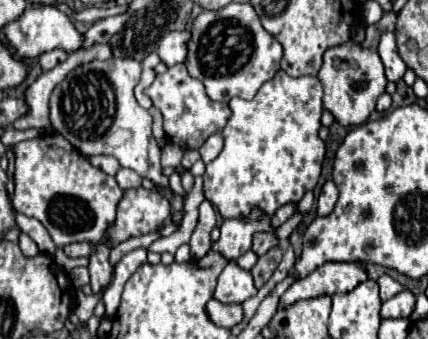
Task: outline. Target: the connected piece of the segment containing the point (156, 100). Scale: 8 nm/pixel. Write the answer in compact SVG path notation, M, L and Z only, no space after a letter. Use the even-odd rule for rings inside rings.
M178 63L170 67L166 73L158 75L156 81L148 89L144 89L144 93L152 99L154 107L162 113L168 141L176 143L182 149L200 149L210 135L220 133L224 129L226 119L232 113L228 103L216 103L206 95L204 85L194 77L190 77L184 63Z

